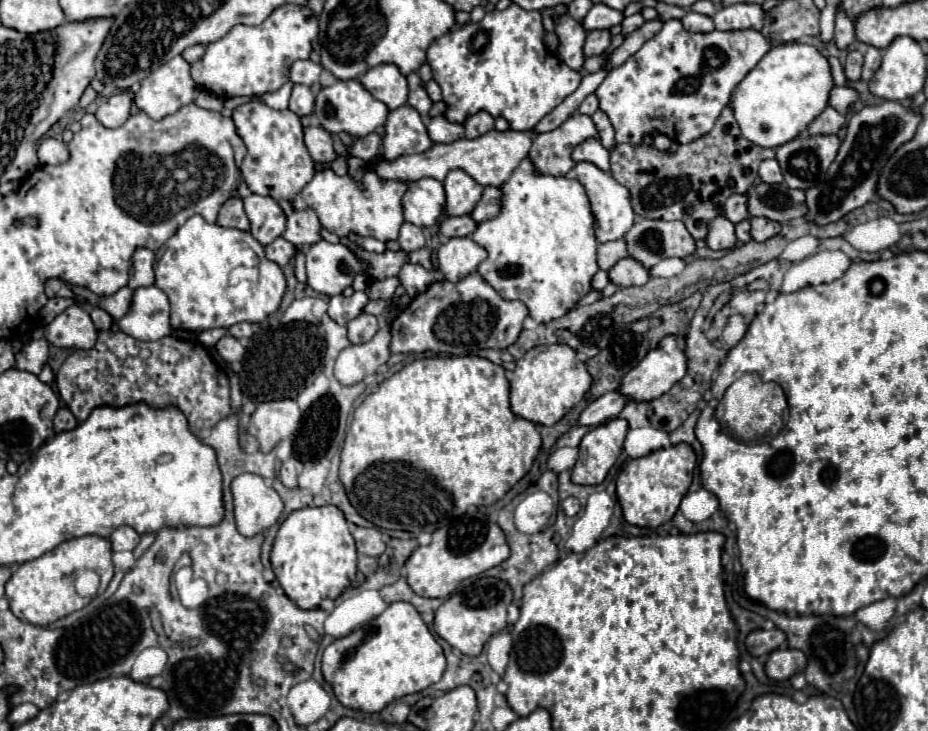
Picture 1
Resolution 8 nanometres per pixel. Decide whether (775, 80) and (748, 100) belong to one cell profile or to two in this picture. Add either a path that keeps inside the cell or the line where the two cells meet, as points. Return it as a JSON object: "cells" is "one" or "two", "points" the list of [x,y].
{"cells":"one","points":[[765,95]]}

